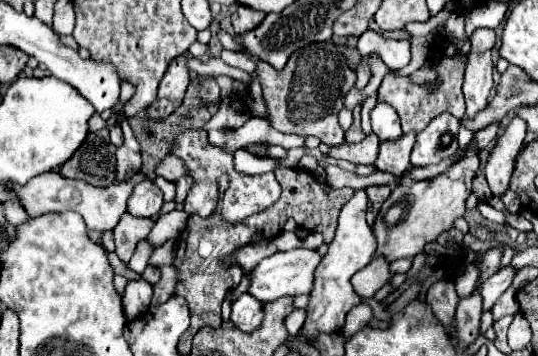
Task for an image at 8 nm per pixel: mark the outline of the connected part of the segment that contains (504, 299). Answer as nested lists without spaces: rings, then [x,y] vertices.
[[[509,288],[497,300],[491,309],[494,321],[497,321],[502,316],[514,315],[520,311],[516,293],[514,288]]]

